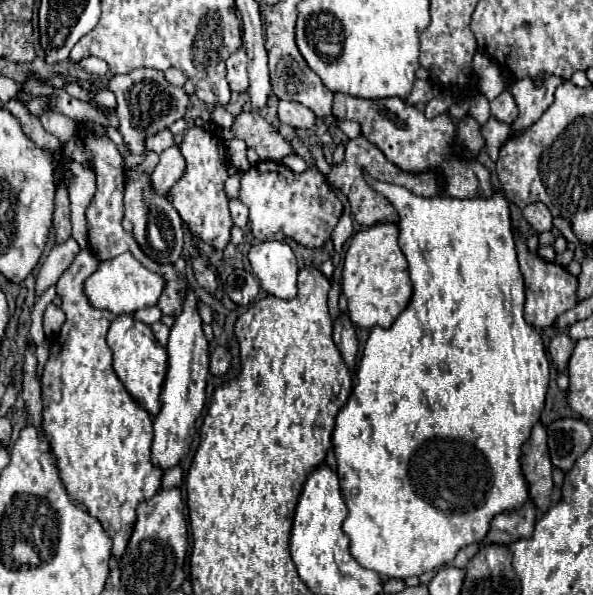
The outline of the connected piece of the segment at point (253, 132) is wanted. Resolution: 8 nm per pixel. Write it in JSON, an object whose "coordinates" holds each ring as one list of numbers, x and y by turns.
{"coordinates":[[241,112,235,118,231,130,223,130,223,138,241,138,249,148,253,148,261,160,283,160,287,154,293,154,293,146,279,134,279,130,269,124,261,114]]}

